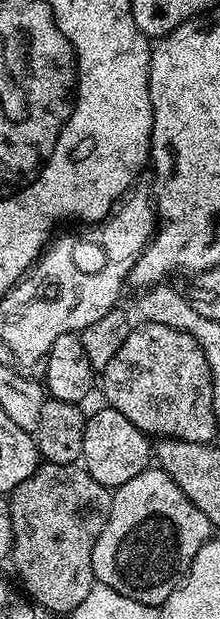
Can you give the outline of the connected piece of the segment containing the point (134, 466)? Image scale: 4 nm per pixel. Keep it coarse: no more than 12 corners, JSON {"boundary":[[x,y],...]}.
{"boundary":[[108,404],[86,417],[81,462],[116,488],[150,469],[151,442]]}

